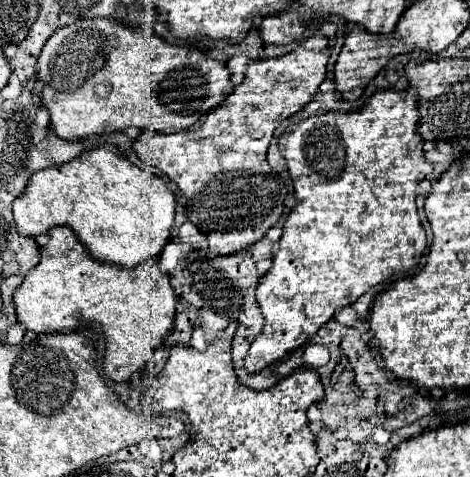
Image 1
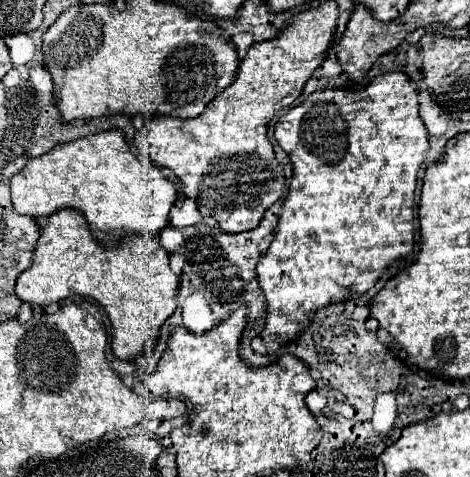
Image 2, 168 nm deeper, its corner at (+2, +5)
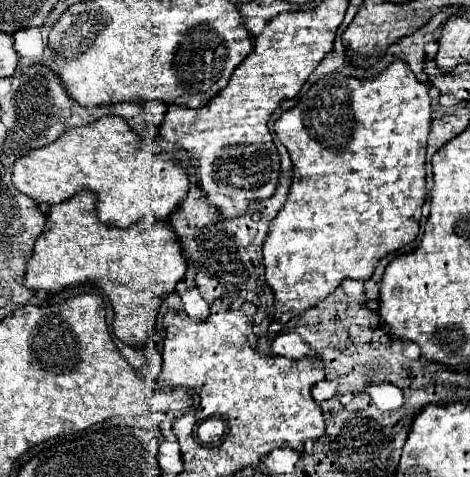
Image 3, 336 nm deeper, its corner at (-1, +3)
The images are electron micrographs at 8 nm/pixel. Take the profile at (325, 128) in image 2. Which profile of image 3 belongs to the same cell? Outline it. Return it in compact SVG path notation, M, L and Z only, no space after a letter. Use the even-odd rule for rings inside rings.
M394 60L384 72L378 76L372 76L368 80L358 80L352 76L344 76L340 72L324 74L302 98L300 102L286 110L274 124L278 140L286 146L292 158L294 174L292 174L292 186L288 192L288 198L282 206L282 210L276 214L276 218L270 222L270 232L264 242L264 268L266 268L266 284L274 292L274 306L276 306L276 320L280 324L286 324L290 318L306 312L320 300L324 300L330 292L334 292L344 278L352 280L368 280L376 268L376 264L390 252L400 250L402 246L410 244L420 230L420 218L422 218L422 206L426 202L426 142L430 134L430 122L432 122L432 100L428 94L428 86L422 84L410 66L404 60Z

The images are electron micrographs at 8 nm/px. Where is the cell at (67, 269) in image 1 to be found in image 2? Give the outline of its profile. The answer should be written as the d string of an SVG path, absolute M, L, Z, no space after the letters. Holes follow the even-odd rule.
M69 208L59 210L47 218L47 226L41 230L37 248L33 252L33 264L19 274L15 286L15 294L19 296L19 300L31 306L41 306L43 310L49 304L59 304L75 296L97 300L111 320L111 348L115 358L119 360L135 360L144 353L145 346L156 344L163 322L177 308L177 292L179 292L179 276L169 268L169 254L159 244L159 238L129 236L123 238L119 248L103 250L91 236L85 216Z

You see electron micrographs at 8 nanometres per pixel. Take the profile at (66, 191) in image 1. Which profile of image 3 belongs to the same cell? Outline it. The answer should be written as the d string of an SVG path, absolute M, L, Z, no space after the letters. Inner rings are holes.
M102 116L92 124L70 128L58 138L58 142L52 142L18 158L12 166L12 182L20 192L30 196L38 204L46 202L50 206L60 204L62 200L68 200L76 192L88 188L98 196L98 220L102 220L106 226L116 228L128 228L148 214L154 214L156 218L168 218L182 204L190 186L186 170L176 160L154 154L152 150L144 150L144 140L140 140L140 136L132 132L126 120L120 116Z

